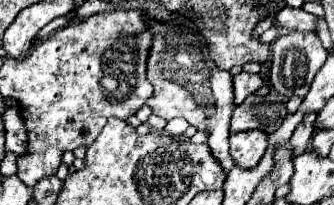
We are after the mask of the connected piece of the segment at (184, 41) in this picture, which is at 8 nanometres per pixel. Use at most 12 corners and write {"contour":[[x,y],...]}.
{"contour":[[148,20],[152,114],[208,132],[224,170],[234,162],[232,74],[202,32]]}

